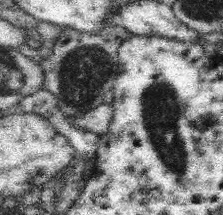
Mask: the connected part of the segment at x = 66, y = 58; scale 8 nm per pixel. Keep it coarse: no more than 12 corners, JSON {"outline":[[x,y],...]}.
{"outline":[[64,27],[38,60],[70,121],[104,104],[134,34]]}

